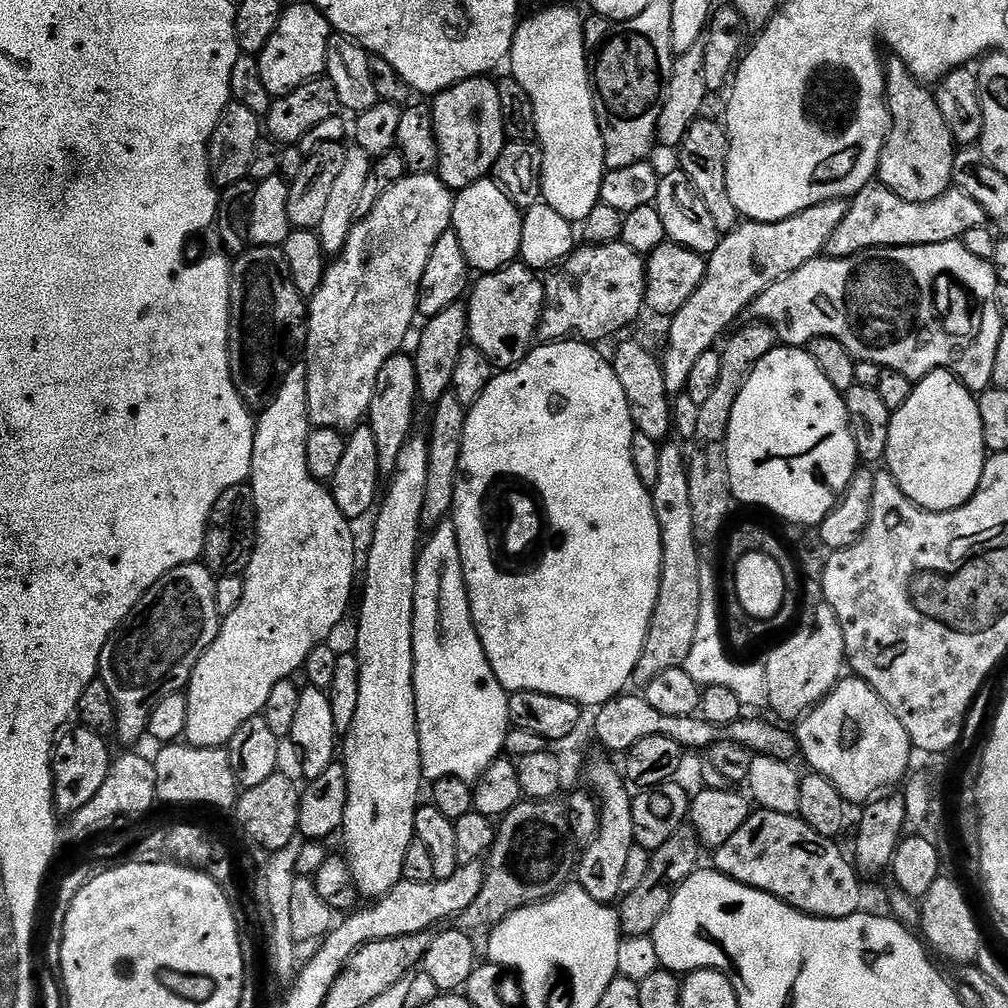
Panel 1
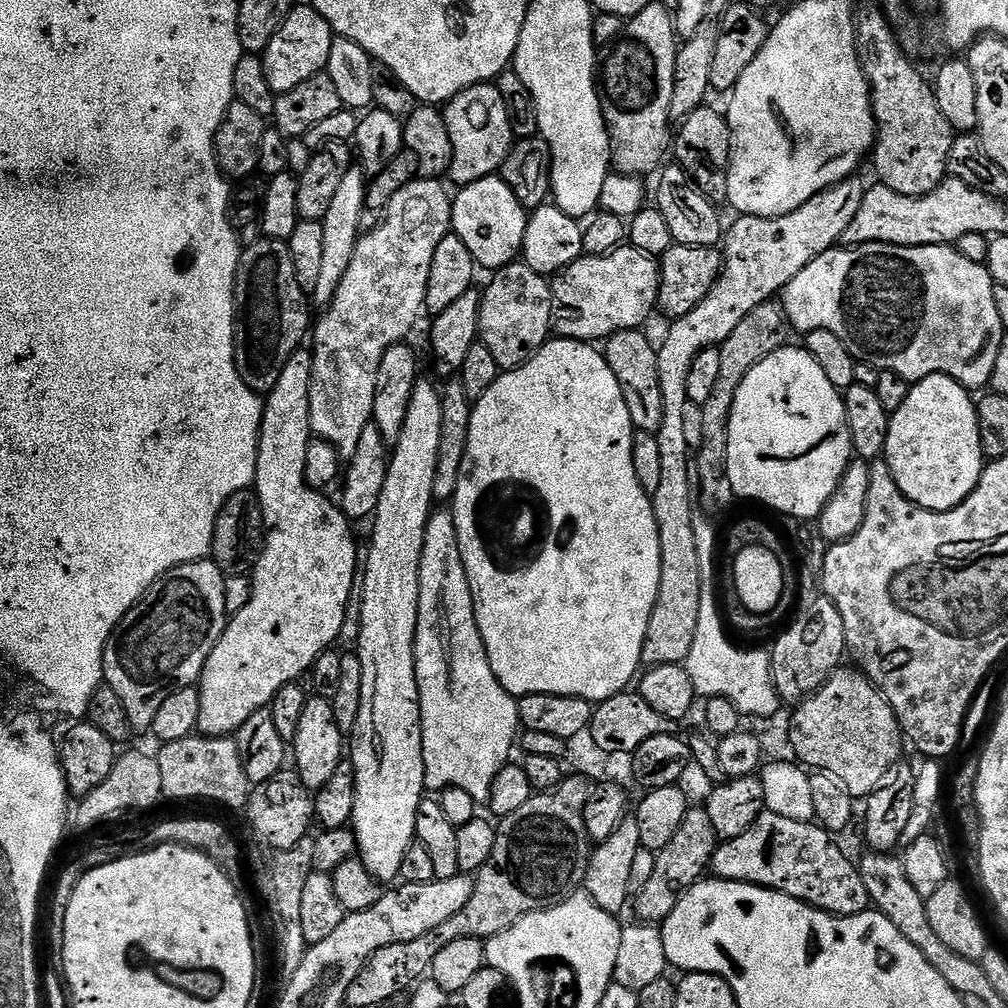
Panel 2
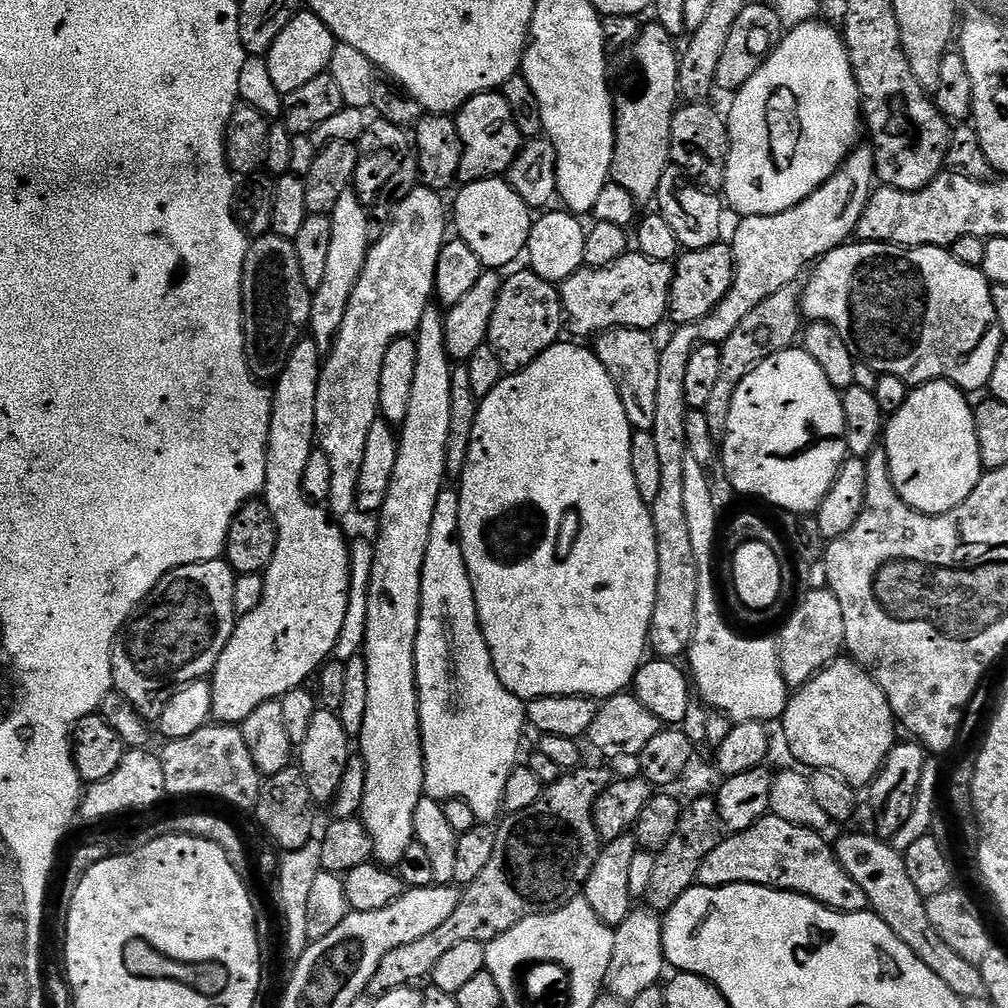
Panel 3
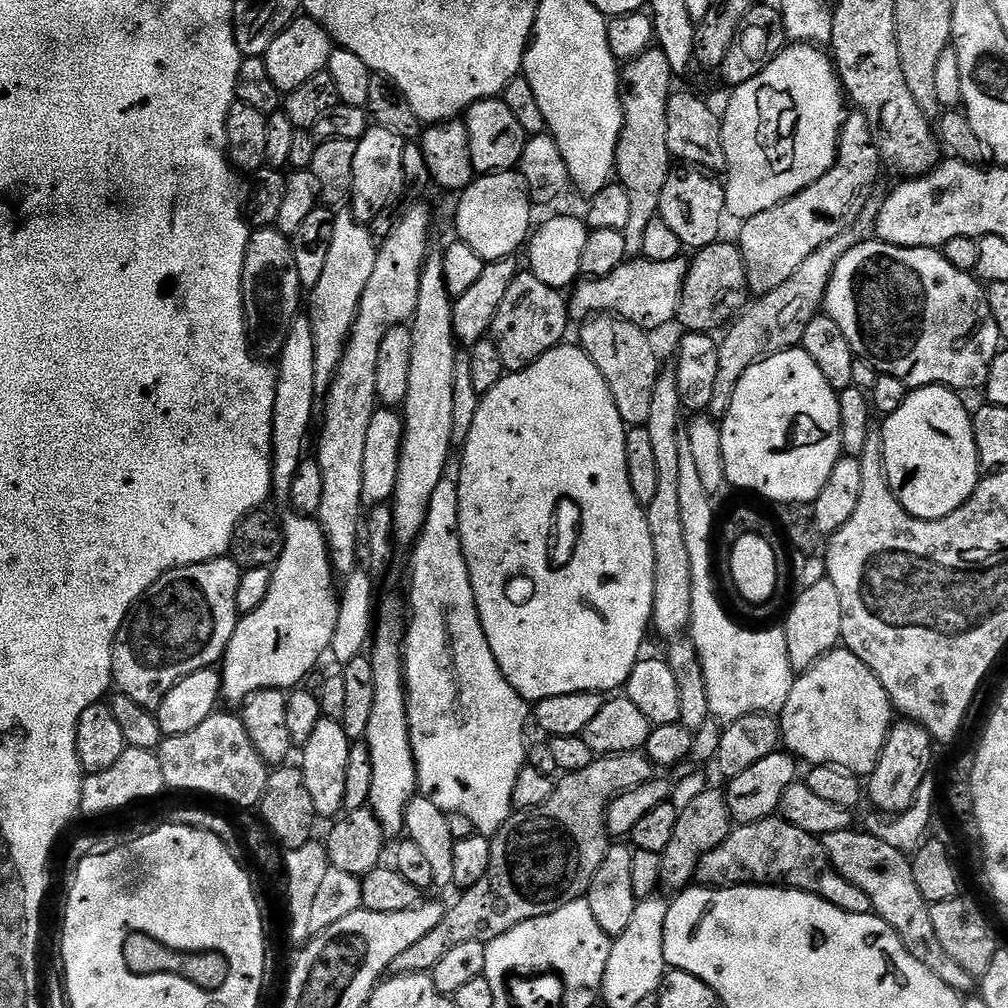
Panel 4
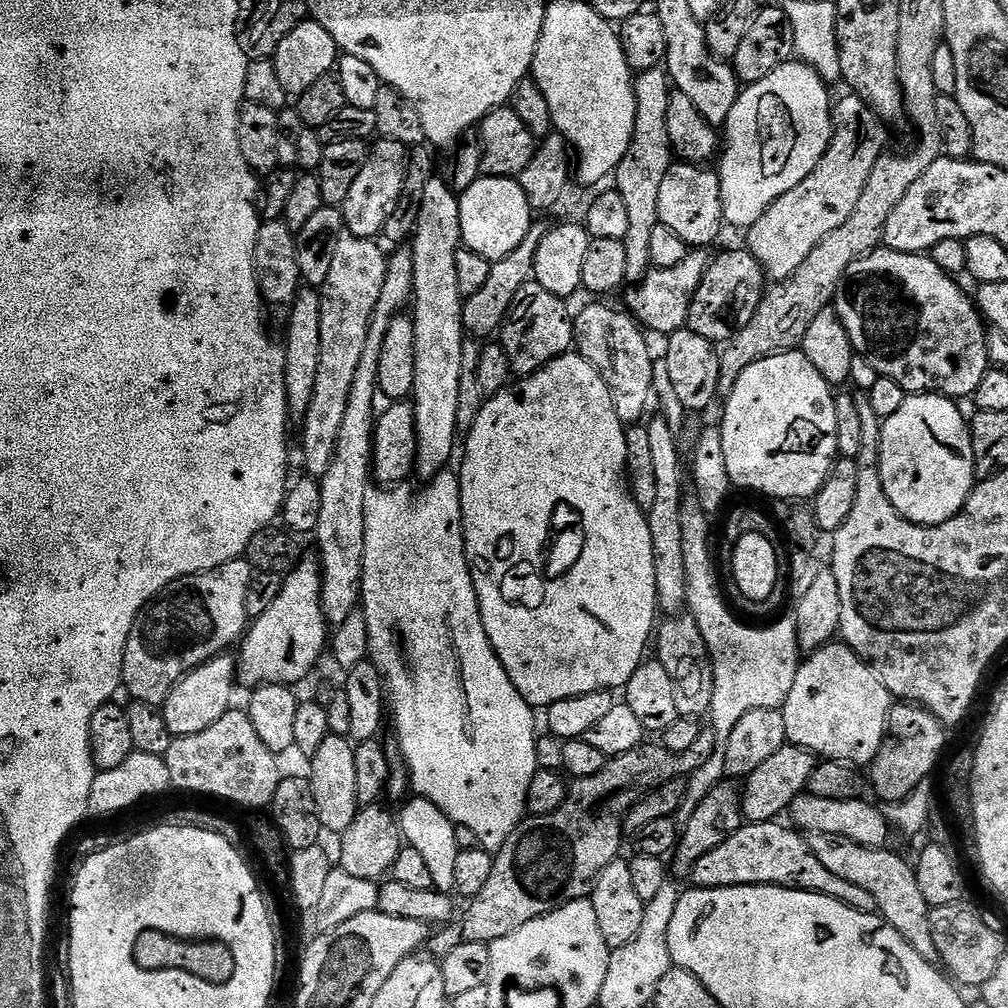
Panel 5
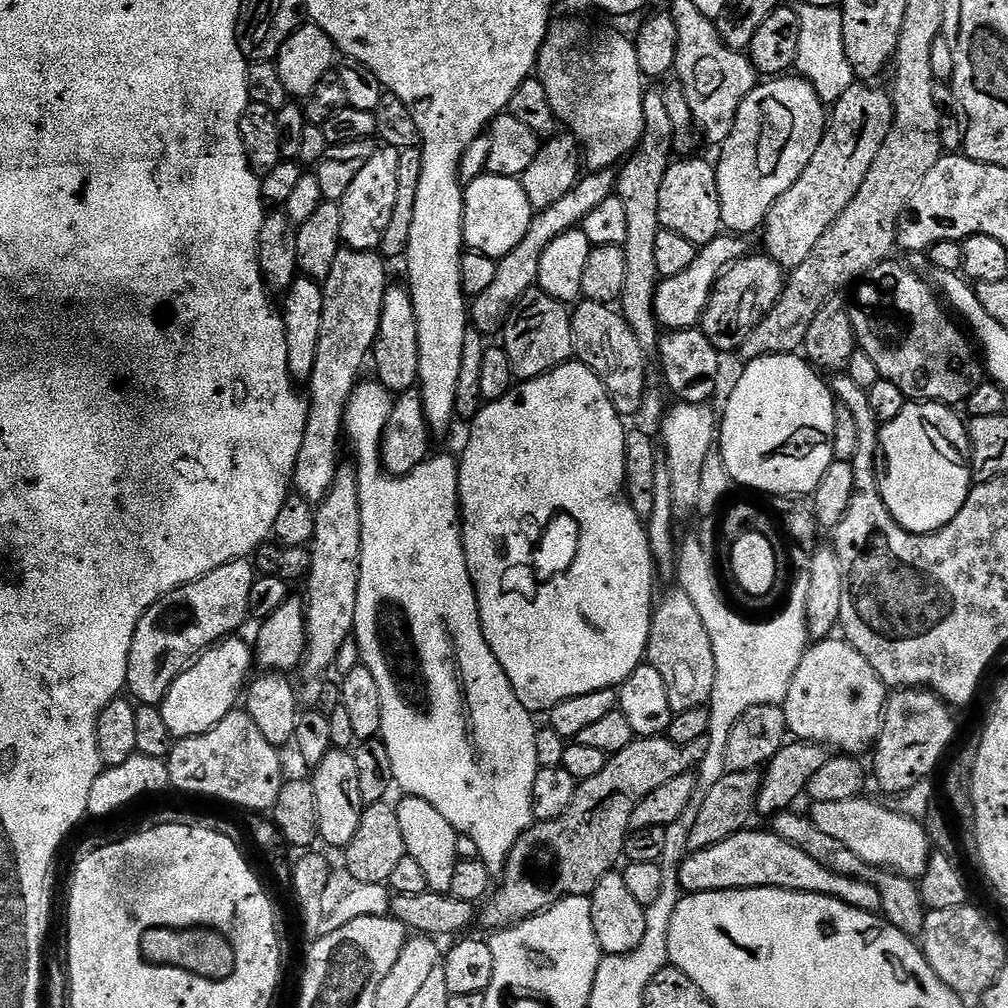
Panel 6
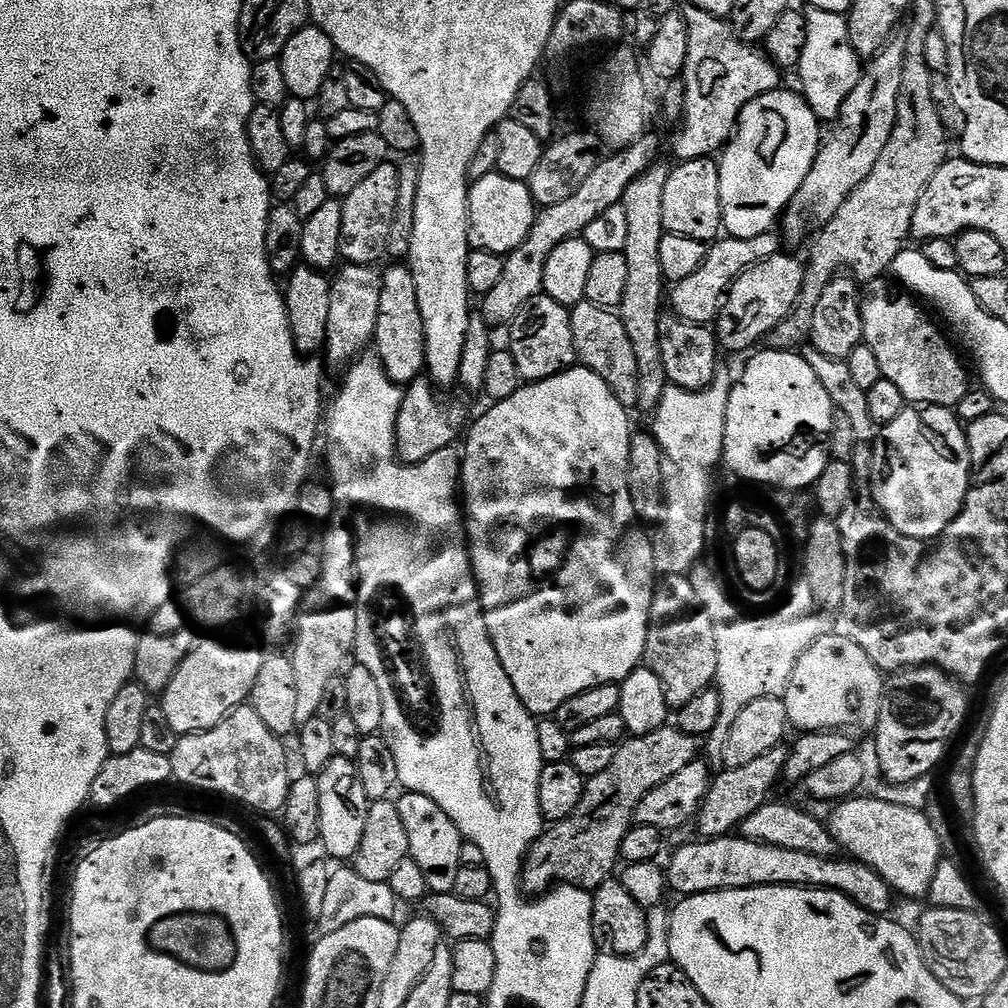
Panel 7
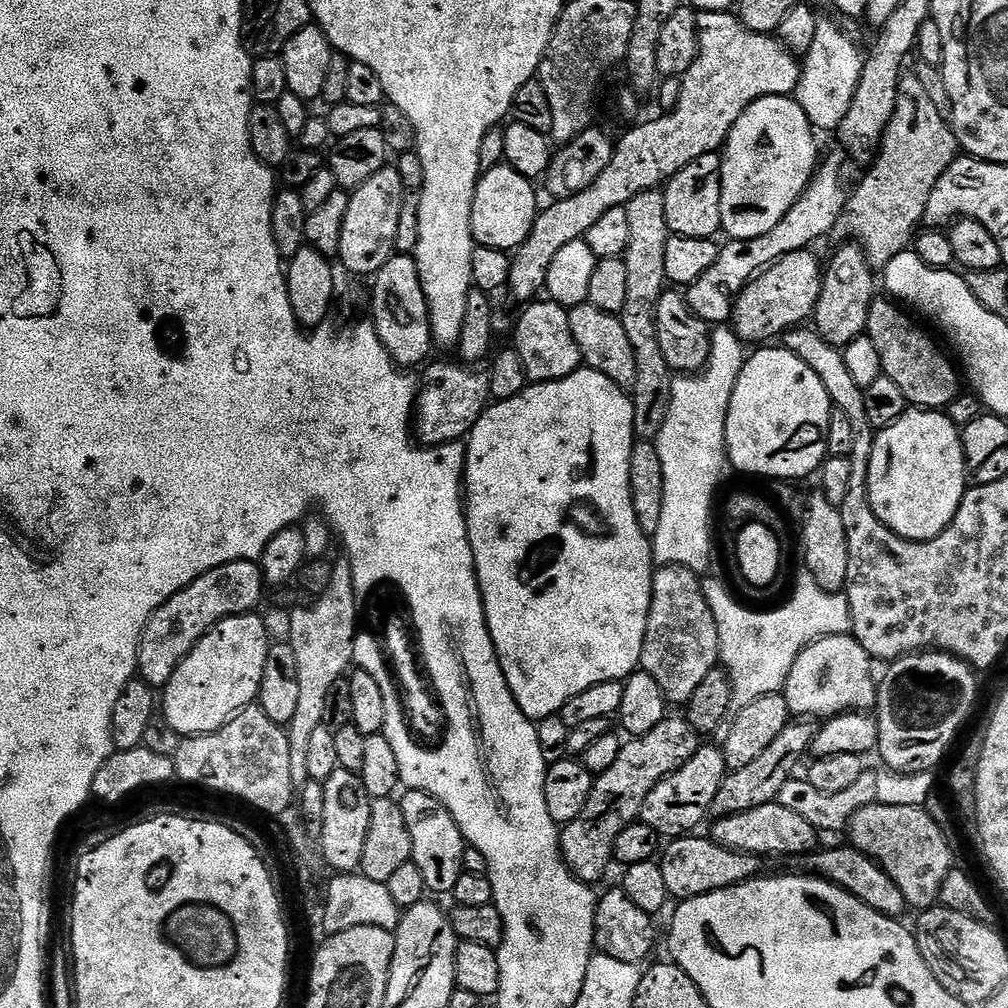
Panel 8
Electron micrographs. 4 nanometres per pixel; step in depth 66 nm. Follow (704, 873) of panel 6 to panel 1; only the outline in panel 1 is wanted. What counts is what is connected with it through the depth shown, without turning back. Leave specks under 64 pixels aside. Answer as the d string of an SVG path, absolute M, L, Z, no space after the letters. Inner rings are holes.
M756 810L745 824L738 826L738 831L721 848L715 849L714 868L723 876L737 880L739 884L762 890L807 916L821 916L823 920L847 918L861 911L860 899L864 896L860 889L862 876L855 863L849 857L848 860L844 857L843 850L836 843L833 837L815 832L799 815Z

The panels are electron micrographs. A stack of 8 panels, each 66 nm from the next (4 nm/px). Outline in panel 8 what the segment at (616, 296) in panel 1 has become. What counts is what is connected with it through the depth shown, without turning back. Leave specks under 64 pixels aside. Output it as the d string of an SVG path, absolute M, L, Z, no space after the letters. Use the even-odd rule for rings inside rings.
M821 163L807 190L794 202L786 218L774 226L774 230L753 240L729 239L728 245L725 243L721 247L718 262L714 262L714 266L710 266L710 270L706 270L698 282L687 285L688 309L710 326L727 325L732 318L736 297L754 277L786 254L805 251L815 240L822 239L827 232L835 229L850 195L849 185L844 185L843 176L844 172L838 165Z

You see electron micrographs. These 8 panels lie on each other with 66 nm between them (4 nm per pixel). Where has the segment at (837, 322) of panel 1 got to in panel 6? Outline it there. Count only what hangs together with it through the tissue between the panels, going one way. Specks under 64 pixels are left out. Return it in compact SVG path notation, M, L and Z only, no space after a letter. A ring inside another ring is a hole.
M889 258L874 266L855 285L856 297L850 300L850 318L854 322L859 351L870 354L881 377L894 382L909 401L963 405L985 379L981 357L969 333L942 303L937 289L929 281L928 285L917 269L894 261Z

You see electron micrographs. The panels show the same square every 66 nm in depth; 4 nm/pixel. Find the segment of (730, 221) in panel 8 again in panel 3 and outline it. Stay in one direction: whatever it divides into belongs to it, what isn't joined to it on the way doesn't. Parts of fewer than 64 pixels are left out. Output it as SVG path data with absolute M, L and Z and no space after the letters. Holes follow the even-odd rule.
M809 22L787 29L754 78L731 97L732 109L726 112L728 169L722 196L727 207L740 212L741 217L769 216L798 206L798 202L817 192L844 165L857 147L860 132L862 136L860 91L843 35L820 23Z

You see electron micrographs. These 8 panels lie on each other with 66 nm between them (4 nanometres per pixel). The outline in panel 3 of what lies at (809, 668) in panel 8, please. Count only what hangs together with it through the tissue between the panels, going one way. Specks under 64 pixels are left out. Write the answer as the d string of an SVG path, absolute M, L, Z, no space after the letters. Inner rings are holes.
M837 658L818 673L810 682L795 689L788 697L788 705L782 717L784 740L788 743L788 752L800 765L808 770L834 772L853 788L871 785L880 774L890 750L898 742L896 717L890 710L886 694L870 678L870 674L851 658Z

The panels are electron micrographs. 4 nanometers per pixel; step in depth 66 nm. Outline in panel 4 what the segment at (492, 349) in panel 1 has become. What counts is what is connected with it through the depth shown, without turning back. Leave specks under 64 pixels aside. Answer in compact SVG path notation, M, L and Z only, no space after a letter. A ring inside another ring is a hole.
M530 270L521 271L514 278L510 290L506 290L506 298L498 310L492 323L491 339L495 340L498 351L502 354L505 373L526 370L542 354L565 339L570 325L570 304L565 293L558 288L546 286L546 282L538 282L538 278Z

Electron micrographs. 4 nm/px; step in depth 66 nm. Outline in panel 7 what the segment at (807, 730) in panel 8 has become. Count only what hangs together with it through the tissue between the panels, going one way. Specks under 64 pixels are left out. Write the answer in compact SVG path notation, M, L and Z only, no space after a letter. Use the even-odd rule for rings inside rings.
M781 746L762 754L762 758L749 762L747 766L724 768L708 787L704 805L700 807L699 835L704 838L715 838L735 833L741 822L750 818L750 814L754 814L754 810L769 803L771 796L768 795L775 790L776 783L781 783L787 761L788 748Z

